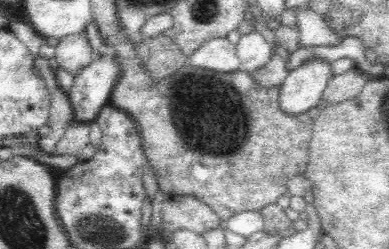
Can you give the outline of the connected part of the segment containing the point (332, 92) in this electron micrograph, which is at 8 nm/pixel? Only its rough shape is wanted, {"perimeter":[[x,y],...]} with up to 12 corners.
{"perimeter":[[355,66],[331,76],[323,101],[337,104],[355,97],[367,83]]}

